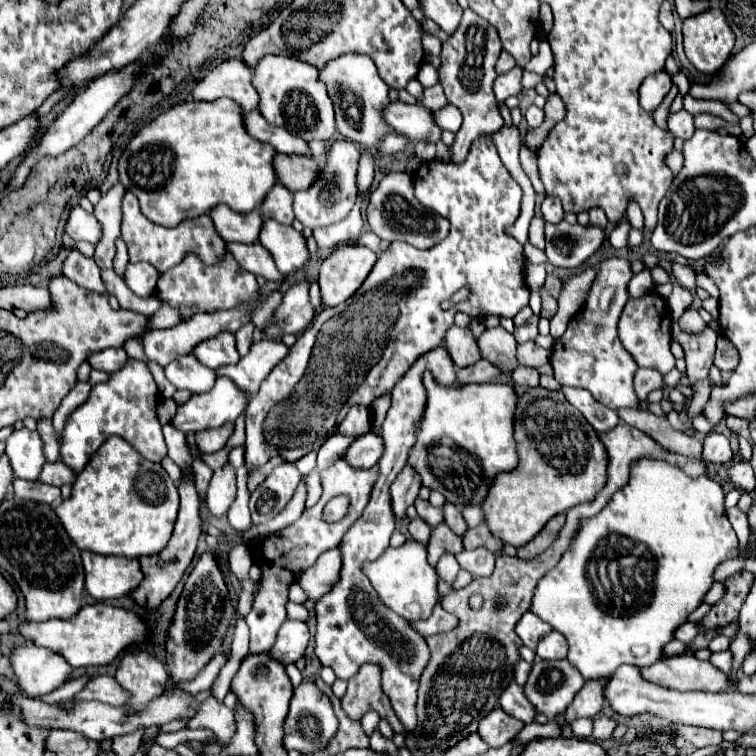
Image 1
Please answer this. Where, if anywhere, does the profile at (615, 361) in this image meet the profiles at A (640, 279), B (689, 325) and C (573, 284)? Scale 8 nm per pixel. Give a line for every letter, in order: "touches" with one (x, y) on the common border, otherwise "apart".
A: touches (628, 285)
B: apart
C: touches (581, 306)

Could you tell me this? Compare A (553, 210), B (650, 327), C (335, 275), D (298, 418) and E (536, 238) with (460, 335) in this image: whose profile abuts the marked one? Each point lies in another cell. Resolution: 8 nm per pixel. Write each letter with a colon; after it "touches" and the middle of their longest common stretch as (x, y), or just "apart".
A: apart
B: apart
C: apart
D: touches (446, 333)
E: apart

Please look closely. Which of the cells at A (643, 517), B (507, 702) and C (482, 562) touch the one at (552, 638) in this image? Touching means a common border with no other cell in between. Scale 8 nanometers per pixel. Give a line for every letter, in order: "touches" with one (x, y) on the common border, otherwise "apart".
A: touches (564, 638)
B: apart
C: apart

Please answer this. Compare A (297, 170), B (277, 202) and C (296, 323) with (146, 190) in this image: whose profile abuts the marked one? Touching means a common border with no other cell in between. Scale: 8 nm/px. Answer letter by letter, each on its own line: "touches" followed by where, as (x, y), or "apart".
A: touches (274, 167)
B: touches (267, 194)
C: apart

